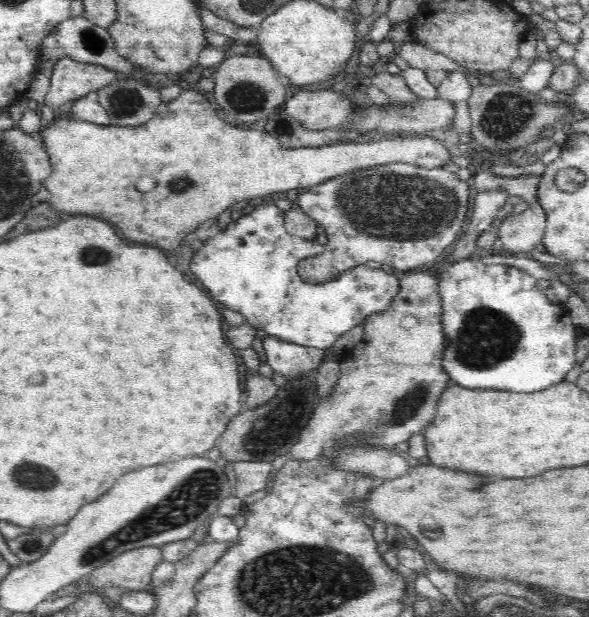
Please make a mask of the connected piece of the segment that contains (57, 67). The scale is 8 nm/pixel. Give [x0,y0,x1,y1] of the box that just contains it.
[44,56,116,108]

